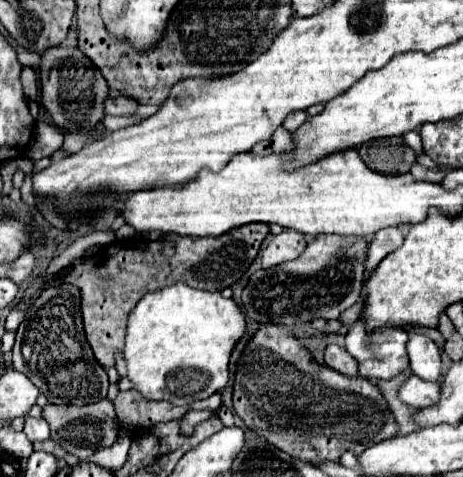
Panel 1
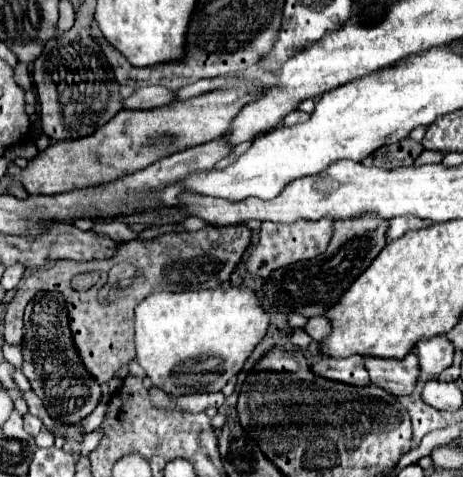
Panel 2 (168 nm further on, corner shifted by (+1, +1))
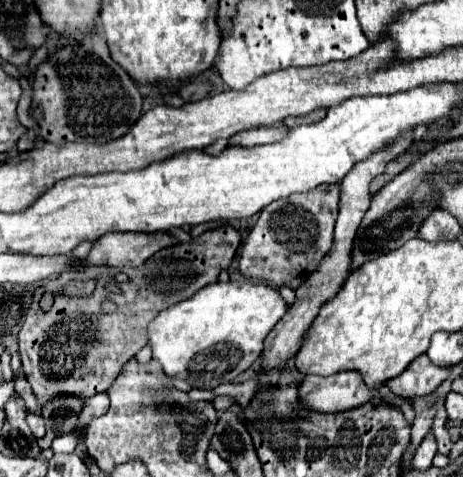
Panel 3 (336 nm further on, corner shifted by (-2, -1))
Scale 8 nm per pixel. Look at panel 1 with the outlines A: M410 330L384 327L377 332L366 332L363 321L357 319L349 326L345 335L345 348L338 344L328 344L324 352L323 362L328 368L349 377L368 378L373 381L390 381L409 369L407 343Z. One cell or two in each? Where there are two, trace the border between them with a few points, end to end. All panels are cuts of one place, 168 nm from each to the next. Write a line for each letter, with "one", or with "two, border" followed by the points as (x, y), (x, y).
A: two, border (345, 348), (356, 360), (359, 376)

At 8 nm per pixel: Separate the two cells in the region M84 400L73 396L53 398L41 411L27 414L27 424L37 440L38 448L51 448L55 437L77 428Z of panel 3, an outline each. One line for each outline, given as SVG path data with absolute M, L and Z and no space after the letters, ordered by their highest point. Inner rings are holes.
M60 396L53 398L42 407L41 415L45 420L45 436L37 440L38 448L45 450L51 448L55 437L70 433L77 428L79 414L83 408L84 400L73 396Z
M37 411L35 413L27 414L26 416L27 424L30 426L32 435L35 439L41 439L42 436L45 436L47 430L45 430L45 420L43 420L41 412Z

